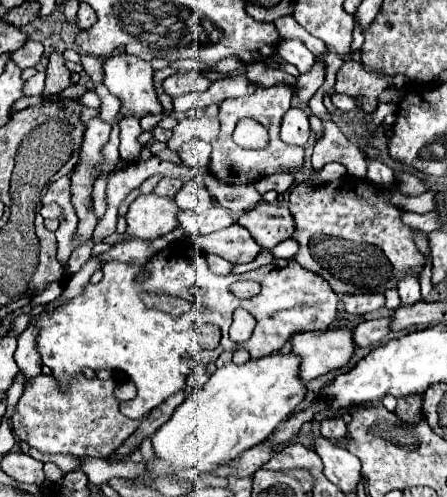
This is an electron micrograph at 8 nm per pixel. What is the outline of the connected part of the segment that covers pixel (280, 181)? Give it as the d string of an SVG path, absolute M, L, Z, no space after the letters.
M281 173L281 175L269 175L261 181L255 183L255 189L265 195L267 191L277 191L277 193L285 193L289 187L293 185L293 175L287 175L287 173Z

